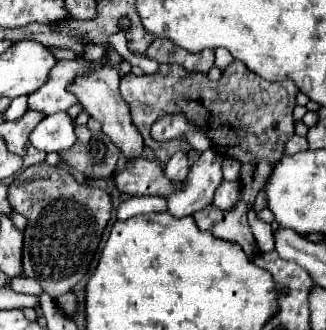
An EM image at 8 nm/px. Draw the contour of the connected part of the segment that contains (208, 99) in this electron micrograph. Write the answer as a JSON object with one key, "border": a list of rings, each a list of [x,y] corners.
{"border":[[[234,60],[228,70],[222,72],[218,82],[210,82],[202,72],[188,72],[176,64],[160,64],[154,74],[134,76],[126,74],[120,82],[120,94],[130,106],[134,126],[140,130],[144,144],[154,150],[154,156],[160,162],[168,162],[172,154],[178,151],[189,154],[192,150],[186,138],[176,138],[168,142],[154,142],[150,136],[152,124],[166,114],[184,114],[188,122],[204,126],[208,138],[212,138],[214,152],[234,158],[242,164],[240,168],[240,198],[232,210],[218,210],[208,206],[194,214],[196,226],[204,232],[210,232],[222,240],[238,242],[246,254],[252,258],[258,252],[256,240],[248,224],[248,212],[254,206],[254,200],[264,186],[264,180],[272,172],[272,164],[284,154],[284,146],[290,136],[294,136],[294,118],[292,110],[296,106],[298,88],[292,80],[268,82],[258,74],[252,74],[242,62]]]}

